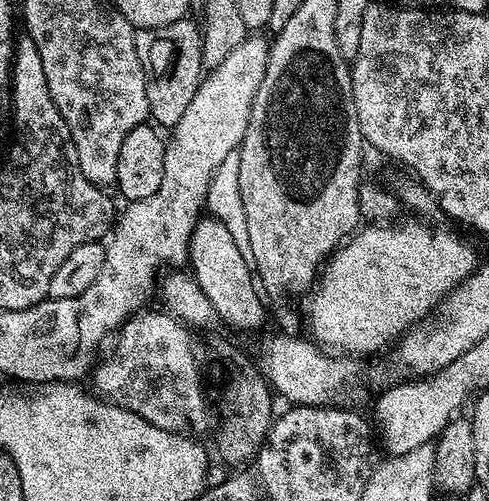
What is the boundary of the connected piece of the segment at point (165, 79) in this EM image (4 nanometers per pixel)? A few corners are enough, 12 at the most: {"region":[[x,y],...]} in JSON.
{"region":[[184,17],[134,31],[150,118],[178,123],[204,77],[202,32]]}

